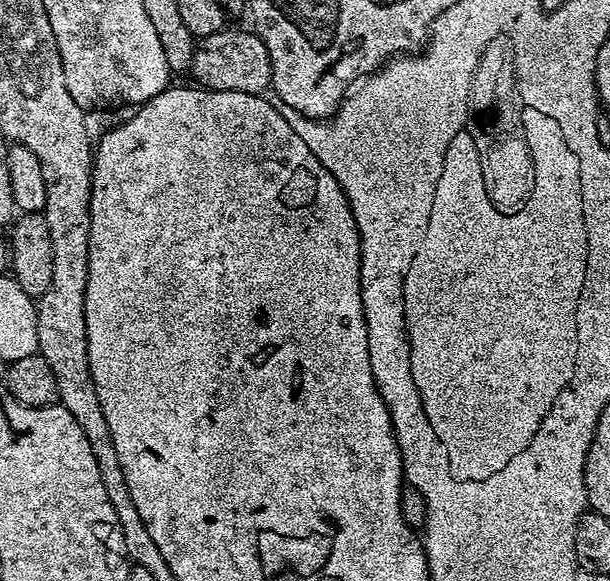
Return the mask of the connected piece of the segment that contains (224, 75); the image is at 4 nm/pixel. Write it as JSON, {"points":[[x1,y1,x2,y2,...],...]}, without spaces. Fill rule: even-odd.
{"points":[[252,30,228,31,215,32,192,53,190,72,196,75,195,83,214,92,267,93,272,82,272,63,262,38]]}

